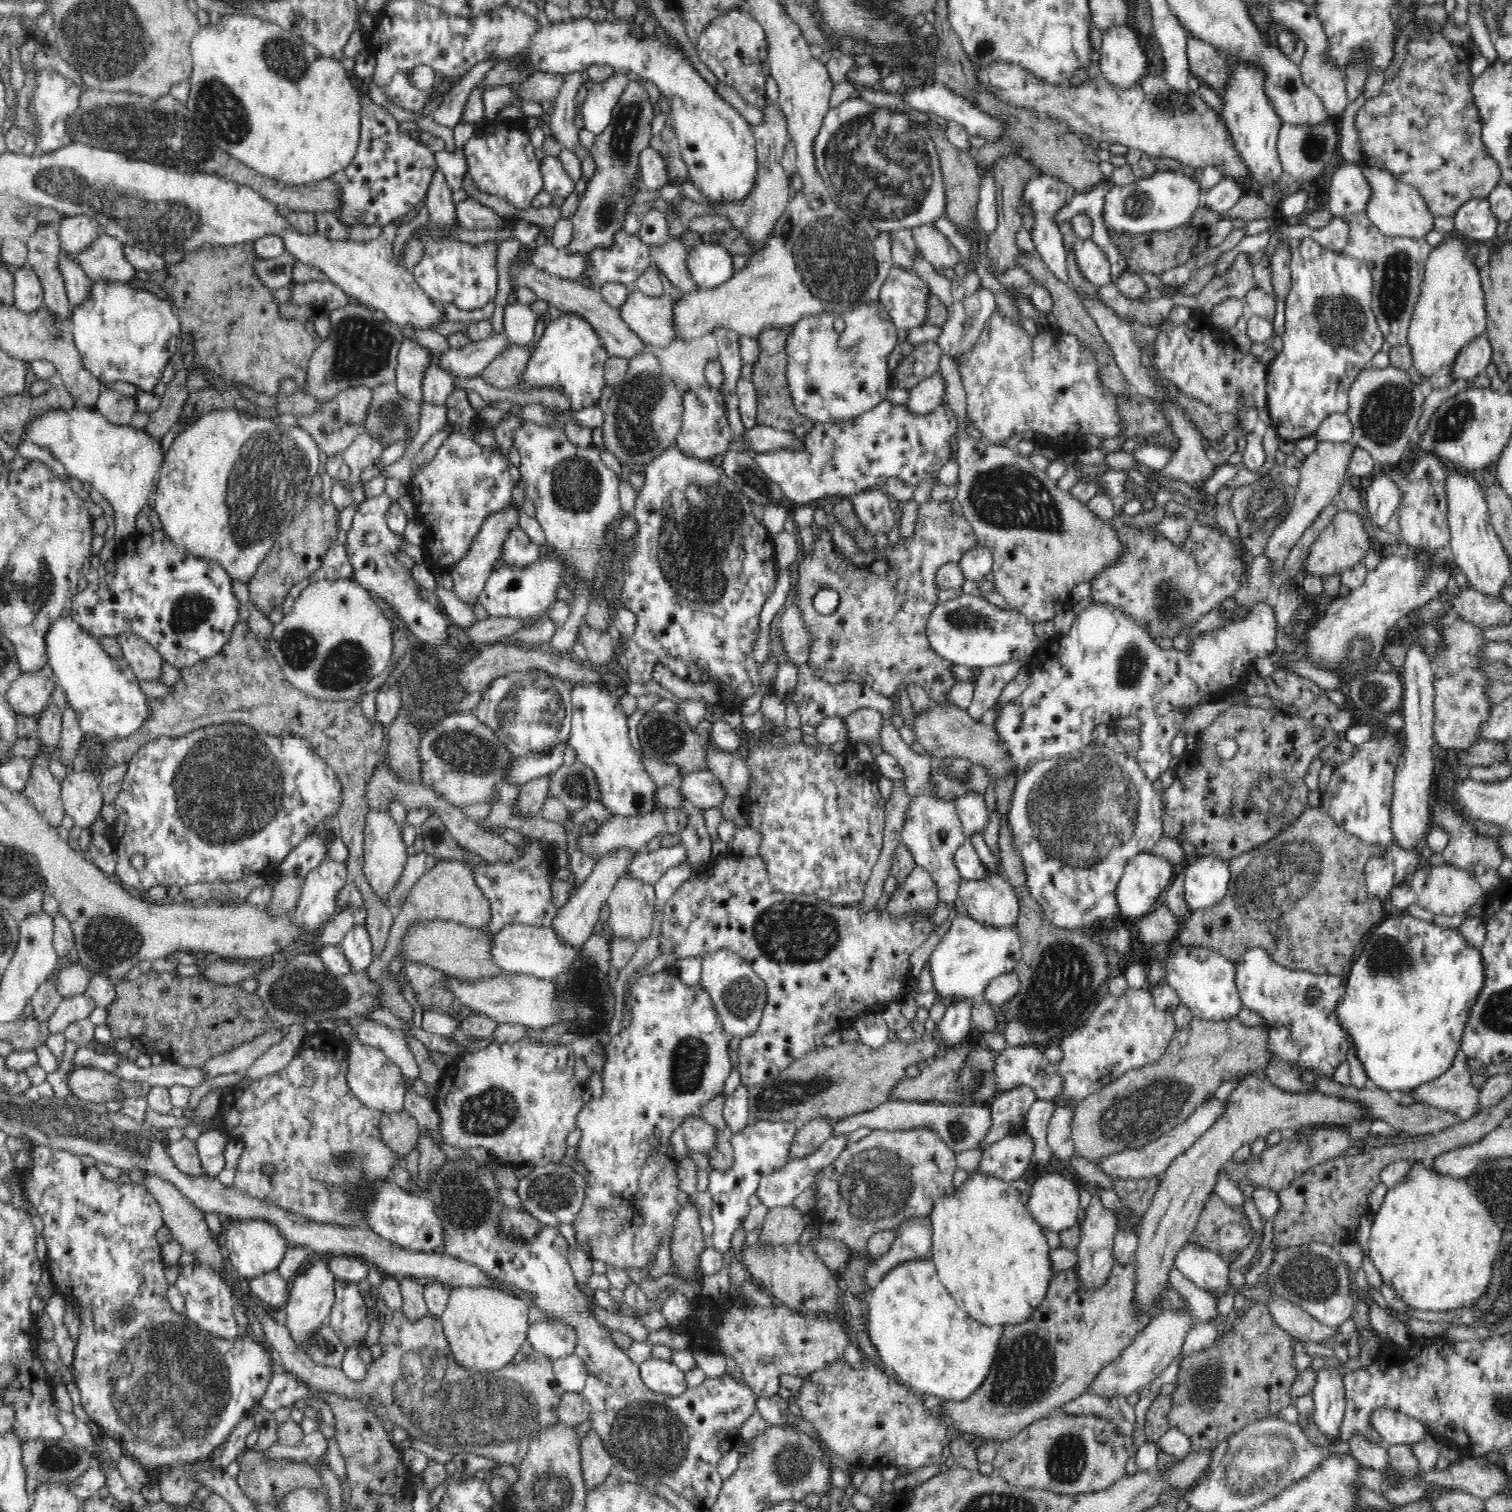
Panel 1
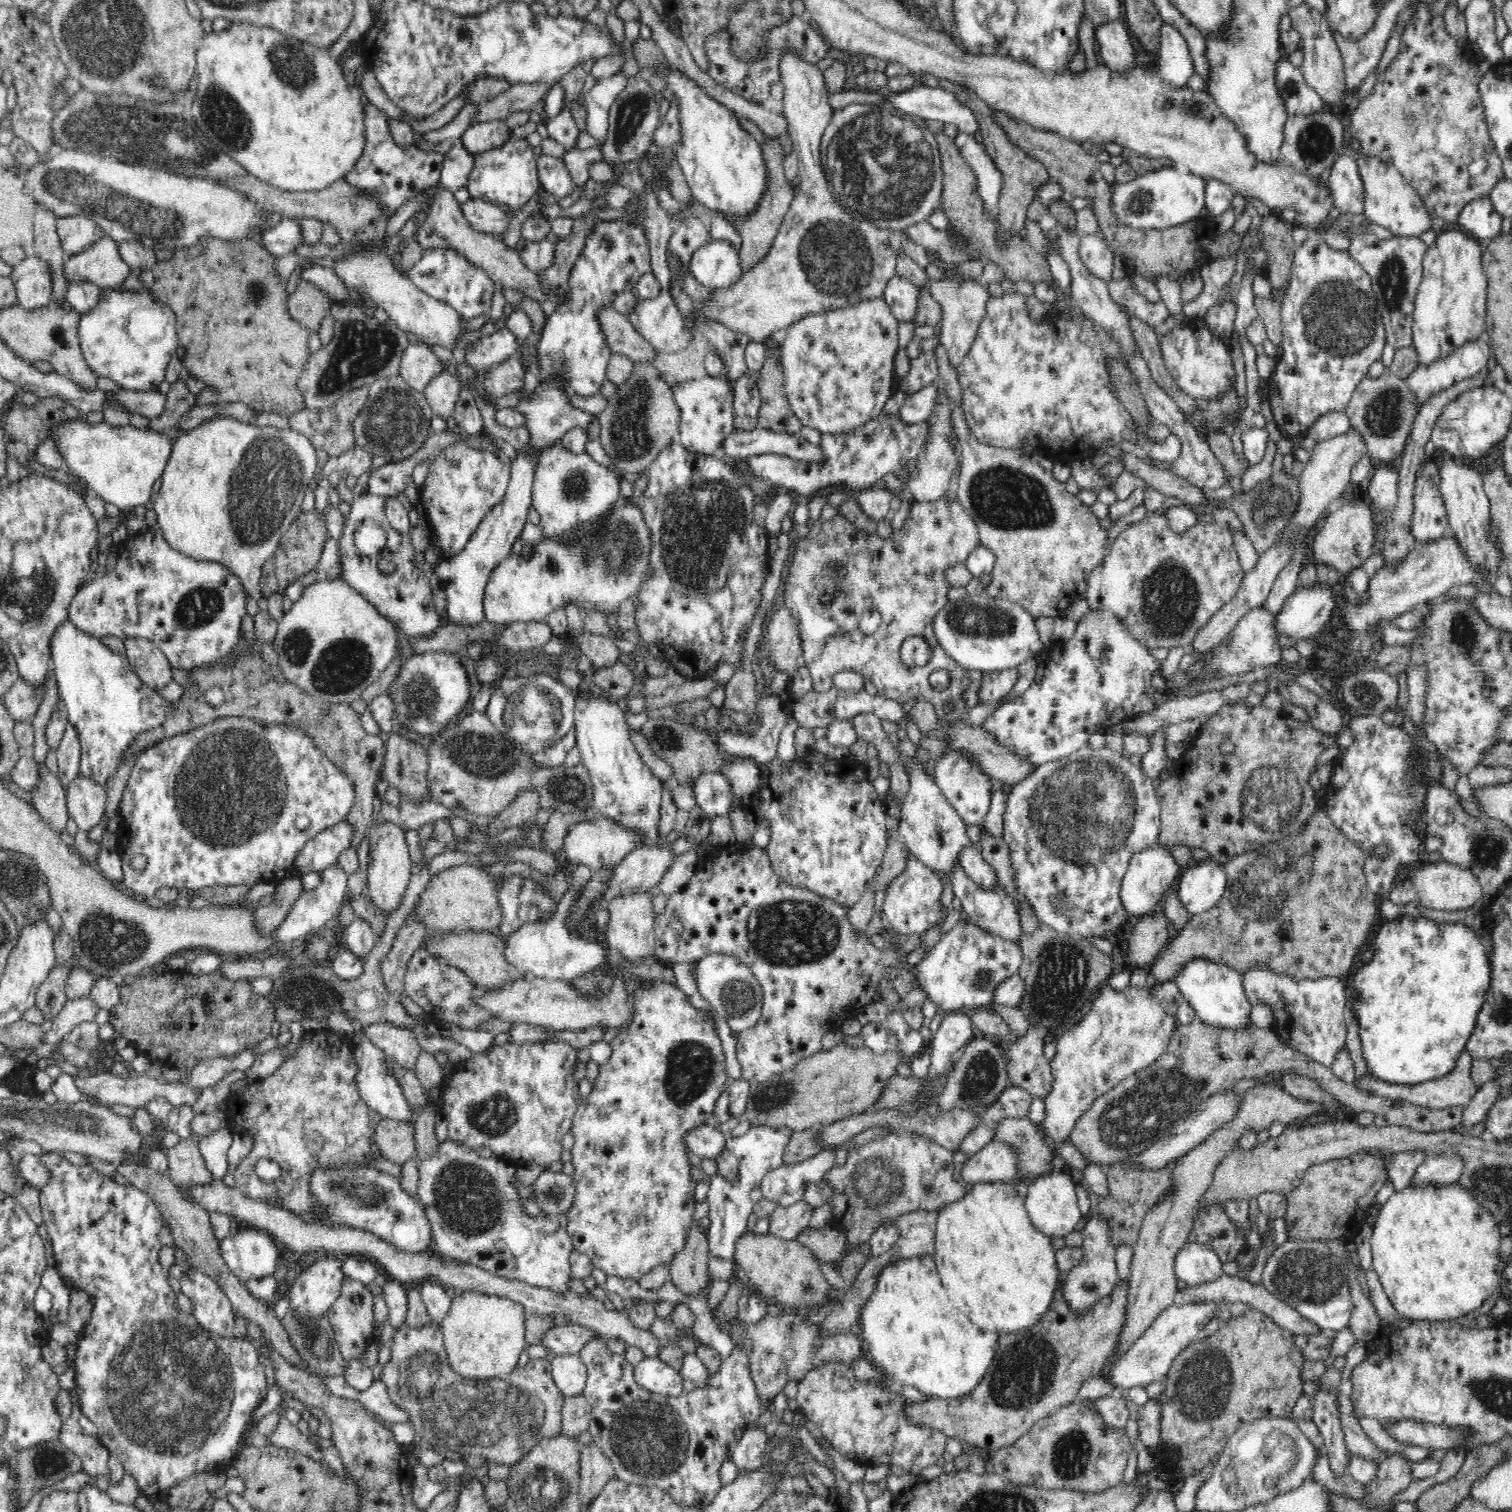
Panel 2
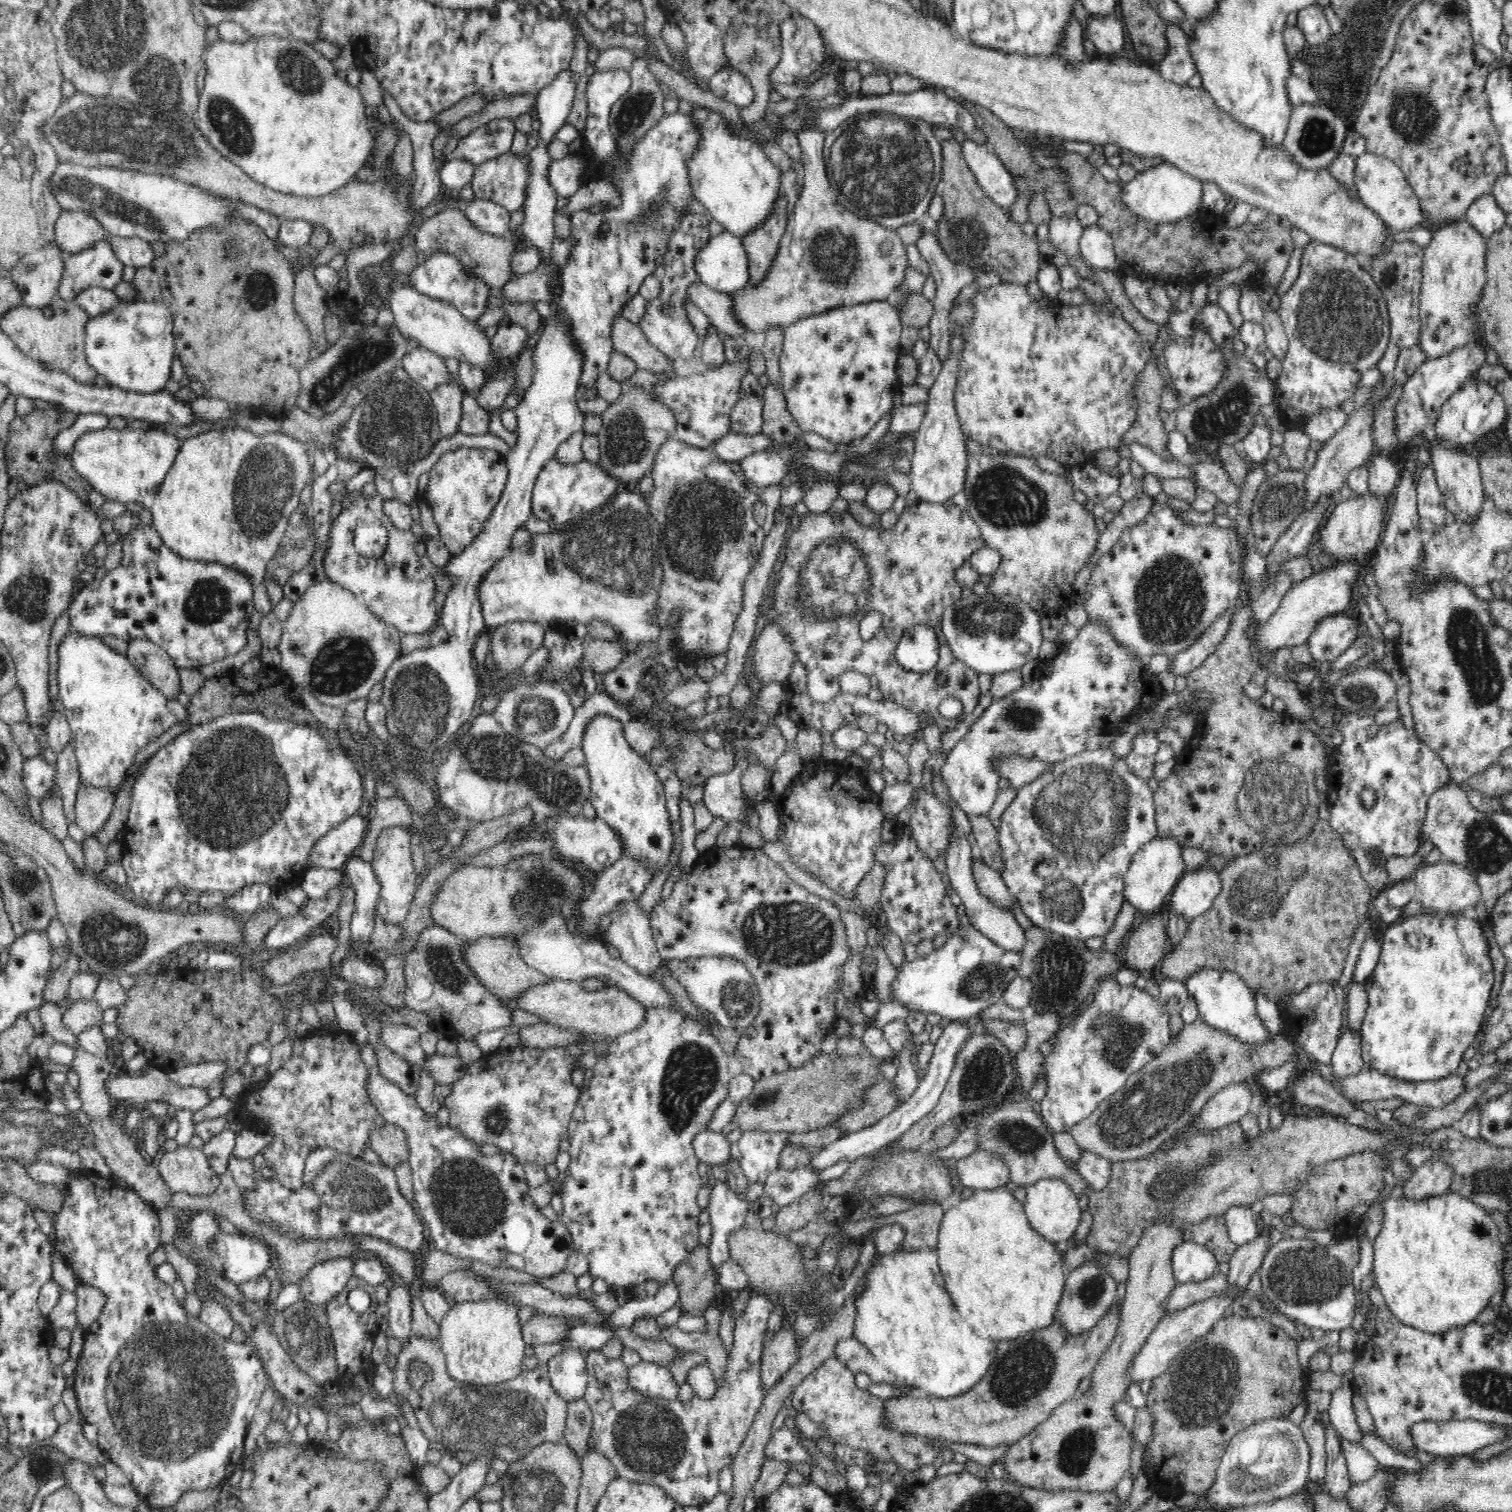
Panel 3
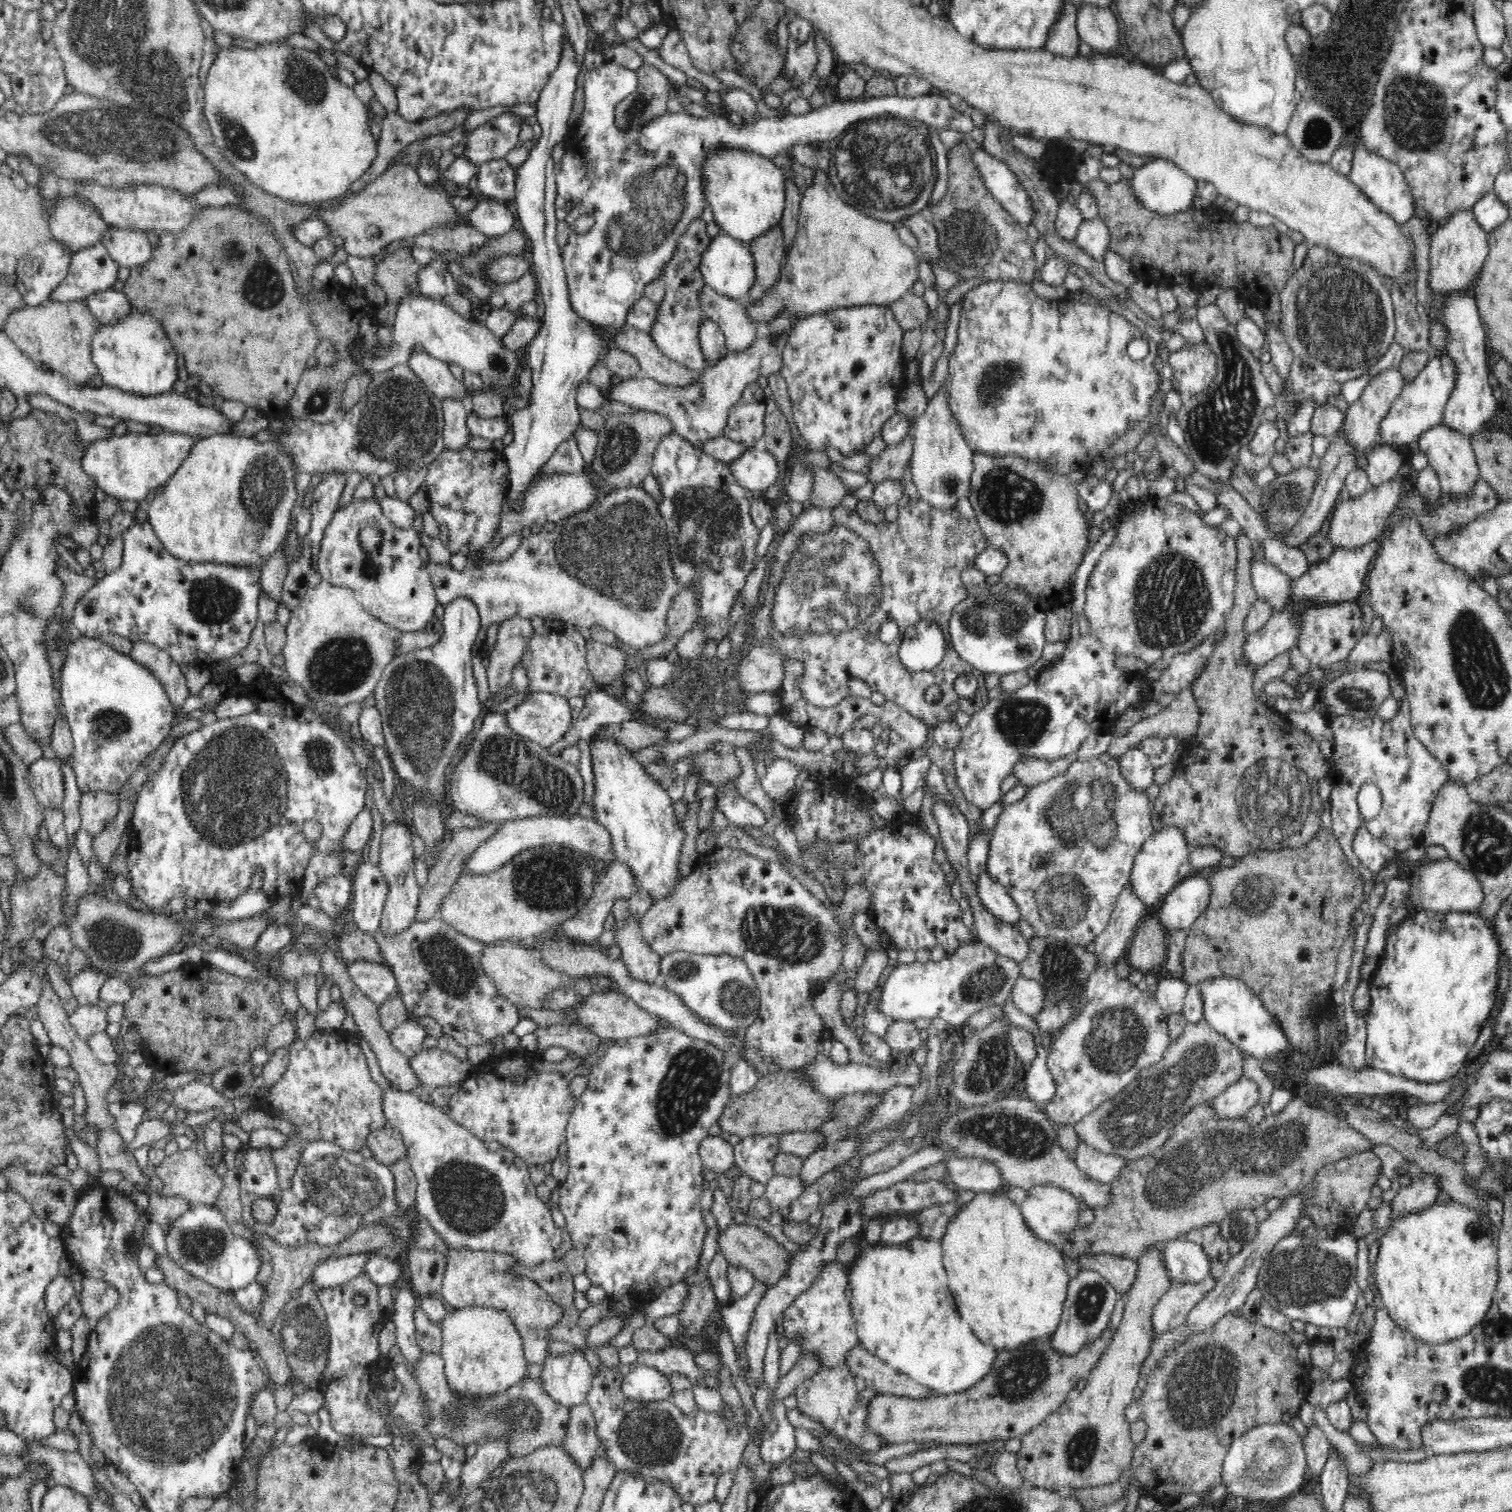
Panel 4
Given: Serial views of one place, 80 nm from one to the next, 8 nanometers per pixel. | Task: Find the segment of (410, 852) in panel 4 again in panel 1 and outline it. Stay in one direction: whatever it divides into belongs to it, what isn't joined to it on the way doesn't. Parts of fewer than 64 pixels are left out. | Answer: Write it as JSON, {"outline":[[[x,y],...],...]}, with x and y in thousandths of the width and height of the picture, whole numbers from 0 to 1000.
{"outline":[[[256,536],[245,536],[241,540],[240,576],[246,589],[252,595],[257,593],[257,590],[259,590],[262,582],[265,582],[267,577],[271,567],[269,561],[269,558],[266,556],[265,547],[258,540]]]}

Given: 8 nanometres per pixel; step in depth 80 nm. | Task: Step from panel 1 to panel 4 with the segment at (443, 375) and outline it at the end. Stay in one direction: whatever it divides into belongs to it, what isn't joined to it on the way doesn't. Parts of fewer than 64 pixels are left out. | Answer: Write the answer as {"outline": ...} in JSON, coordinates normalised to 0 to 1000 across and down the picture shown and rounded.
{"outline":[[[295,263],[292,265],[292,272],[294,272],[294,284],[293,292],[294,296],[298,298],[304,298],[304,296],[310,296],[311,291],[311,285],[308,280],[308,275],[311,271],[308,266]]]}

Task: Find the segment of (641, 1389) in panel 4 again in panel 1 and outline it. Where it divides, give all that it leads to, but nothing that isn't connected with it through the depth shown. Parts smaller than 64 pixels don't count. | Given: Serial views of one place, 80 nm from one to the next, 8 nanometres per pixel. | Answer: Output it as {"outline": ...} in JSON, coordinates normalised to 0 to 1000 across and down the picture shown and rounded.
{"outline":[[[430,897],[423,902],[423,909],[430,919],[442,924],[450,924],[455,919],[453,908],[446,901]]]}

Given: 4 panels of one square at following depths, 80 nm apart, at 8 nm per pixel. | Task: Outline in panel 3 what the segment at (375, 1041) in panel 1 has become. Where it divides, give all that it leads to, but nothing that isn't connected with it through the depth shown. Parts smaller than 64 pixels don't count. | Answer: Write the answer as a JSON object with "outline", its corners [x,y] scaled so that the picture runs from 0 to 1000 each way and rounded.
{"outline":[[[257,677],[253,678],[251,681],[253,685],[251,687],[258,692],[261,696],[266,700],[269,700],[270,703],[275,704],[281,699],[281,696],[278,691],[278,683],[268,677]]]}

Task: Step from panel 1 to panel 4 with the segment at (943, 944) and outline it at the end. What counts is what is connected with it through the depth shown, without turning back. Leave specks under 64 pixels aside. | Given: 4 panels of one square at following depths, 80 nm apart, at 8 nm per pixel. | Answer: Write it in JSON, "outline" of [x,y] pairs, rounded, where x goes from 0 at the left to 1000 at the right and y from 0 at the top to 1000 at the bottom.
{"outline":[[[645,619],[631,629],[625,631],[622,638],[617,636],[604,636],[594,638],[589,643],[582,655],[580,666],[588,675],[604,676],[607,673],[624,673],[630,679],[636,679],[647,668],[664,664],[667,661],[669,652],[675,646],[675,638],[669,634],[661,632]]]}

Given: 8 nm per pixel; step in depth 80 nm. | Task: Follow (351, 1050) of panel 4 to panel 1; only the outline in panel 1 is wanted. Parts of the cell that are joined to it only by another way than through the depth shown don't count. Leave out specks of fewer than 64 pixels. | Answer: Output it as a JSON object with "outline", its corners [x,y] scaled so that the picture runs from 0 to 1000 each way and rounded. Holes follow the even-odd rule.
{"outline":[[[210,682],[208,683],[204,683],[202,687],[202,692],[194,700],[190,705],[187,706],[183,709],[183,710],[175,712],[175,716],[169,716],[169,720],[171,724],[165,722],[165,721],[161,721],[159,719],[155,718],[153,720],[153,725],[149,725],[147,728],[147,731],[146,731],[146,737],[147,737],[147,741],[148,741],[148,745],[149,749],[152,751],[156,751],[160,754],[160,765],[159,765],[157,772],[156,772],[155,785],[159,787],[160,789],[164,790],[166,792],[171,793],[172,794],[176,795],[178,797],[184,798],[185,799],[192,801],[193,802],[198,803],[200,806],[204,807],[209,807],[210,809],[216,809],[217,810],[224,810],[237,810],[239,807],[239,804],[237,802],[234,802],[229,794],[229,791],[226,790],[226,786],[228,784],[233,784],[234,782],[242,782],[242,780],[246,780],[246,779],[257,779],[258,776],[258,772],[259,771],[265,771],[267,767],[263,767],[263,762],[257,759],[256,757],[254,757],[253,751],[251,751],[251,743],[253,736],[252,734],[247,734],[241,731],[233,725],[233,722],[231,722],[230,718],[228,717],[228,708],[230,708],[230,691],[227,687],[224,687],[218,682]],[[180,770],[183,771],[183,776],[181,778],[177,778],[174,776],[174,771]]]}

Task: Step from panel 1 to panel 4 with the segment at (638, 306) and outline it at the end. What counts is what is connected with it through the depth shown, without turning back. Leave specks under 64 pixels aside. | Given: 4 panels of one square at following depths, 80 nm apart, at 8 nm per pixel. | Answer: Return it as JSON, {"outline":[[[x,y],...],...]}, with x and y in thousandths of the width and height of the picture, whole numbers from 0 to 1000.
{"outline":[[[465,143],[461,144],[456,148],[454,153],[451,155],[448,165],[440,177],[440,196],[435,201],[436,208],[431,216],[430,222],[435,230],[444,238],[459,244],[462,247],[469,243],[471,240],[466,237],[466,233],[462,227],[462,216],[465,212],[465,204],[463,202],[463,193],[467,190],[467,186],[464,183],[463,173],[464,168],[469,164],[472,157],[467,151],[468,146]]]}

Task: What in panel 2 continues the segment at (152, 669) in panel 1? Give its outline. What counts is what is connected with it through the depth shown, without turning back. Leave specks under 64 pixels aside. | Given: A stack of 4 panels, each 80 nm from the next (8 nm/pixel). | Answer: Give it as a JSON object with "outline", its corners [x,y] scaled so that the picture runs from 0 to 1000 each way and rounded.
{"outline":[[[83,421],[81,424],[83,435],[93,451],[104,457],[114,451],[111,435],[101,424],[94,421]]]}

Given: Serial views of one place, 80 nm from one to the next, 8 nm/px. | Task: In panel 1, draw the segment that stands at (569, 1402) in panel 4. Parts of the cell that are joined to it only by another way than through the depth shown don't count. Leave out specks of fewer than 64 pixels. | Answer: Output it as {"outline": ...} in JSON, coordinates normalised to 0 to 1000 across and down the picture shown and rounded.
{"outline":[[[381,896],[365,900],[366,908],[372,919],[384,921],[387,917],[389,909],[387,901]]]}

